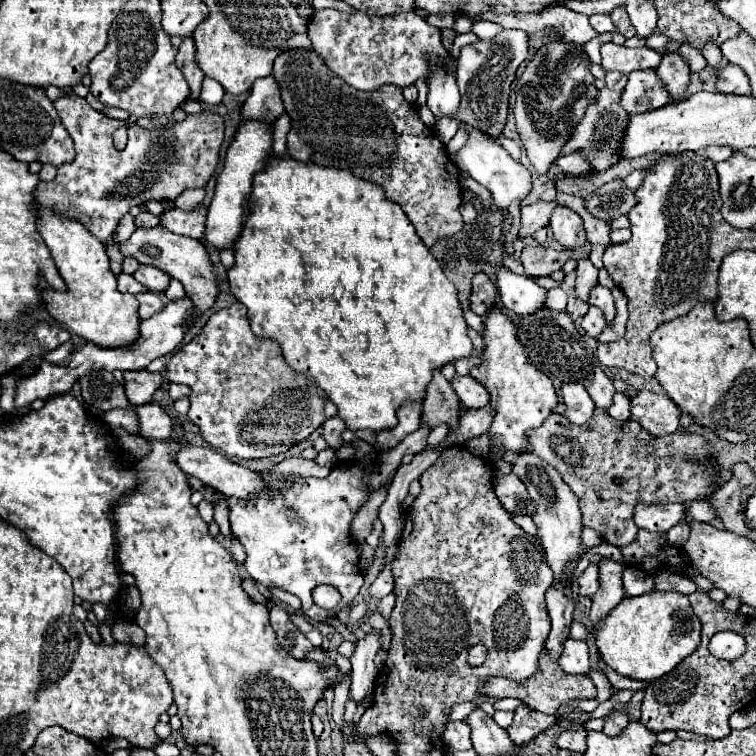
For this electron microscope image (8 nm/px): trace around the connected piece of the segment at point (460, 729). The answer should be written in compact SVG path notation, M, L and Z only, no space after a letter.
M464 720L448 722L446 732L444 732L444 742L454 750L472 750L470 726Z

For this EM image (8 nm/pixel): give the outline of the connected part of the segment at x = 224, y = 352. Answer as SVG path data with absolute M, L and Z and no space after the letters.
M240 302L214 312L208 318L206 328L202 328L202 332L184 344L178 352L174 352L166 366L166 378L170 382L180 382L192 388L188 396L188 418L200 428L200 436L212 448L226 452L230 458L264 458L282 454L308 438L318 426L322 426L324 418L328 418L324 392L308 382L304 374L296 374L284 362L280 346L274 340L260 338L250 330L246 308Z

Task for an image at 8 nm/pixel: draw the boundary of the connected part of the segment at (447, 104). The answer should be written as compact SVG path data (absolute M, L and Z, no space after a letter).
M444 70L432 74L432 82L428 82L428 108L436 118L450 116L458 112L460 92L452 74L444 74Z

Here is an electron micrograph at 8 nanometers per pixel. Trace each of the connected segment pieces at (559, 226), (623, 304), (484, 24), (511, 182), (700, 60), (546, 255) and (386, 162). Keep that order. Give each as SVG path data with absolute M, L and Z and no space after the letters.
M558 206L552 212L550 228L554 238L566 248L582 248L586 244L586 232L582 226L582 218L566 206Z
M618 287L612 289L612 294L615 300L616 316L612 324L606 327L600 336L598 336L597 341L599 343L608 343L617 341L624 337L626 332L626 323L628 320L628 308L627 308L627 297Z
M480 20L480 22L476 22L474 24L474 28L472 28L472 32L478 36L478 38L482 38L482 40L492 40L498 32L502 32L504 28L500 26L500 24L496 24L496 22L488 22L488 20Z
M468 126L472 134L468 136L466 146L456 154L456 164L462 172L468 172L478 184L492 192L492 198L500 210L508 210L510 204L522 204L532 192L532 174L522 162L516 162L502 146L488 140L488 134Z
M682 44L682 46L678 48L678 54L684 58L684 62L690 66L690 70L692 70L694 74L706 68L706 60L704 60L704 56L702 56L696 48L692 48L692 46L688 46L688 44Z
M586 244L584 250L564 250L564 252L556 252L554 248L546 246L524 246L520 260L524 264L526 276L548 276L554 270L562 268L562 264L568 258L578 260L582 254L590 254L590 244Z
M288 50L284 54L280 54L274 62L274 74L276 78L280 78L280 88L282 88L282 100L284 100L284 106L286 106L286 112L290 114L292 118L292 130L288 134L288 154L298 160L298 162L304 162L304 164L324 164L328 168L340 168L340 170L352 170L354 176L366 180L366 182L372 182L376 186L380 186L386 194L388 200L396 202L402 206L404 214L408 216L408 220L412 222L412 226L416 228L416 234L420 236L420 240L430 248L434 246L438 240L442 238L450 238L454 234L458 234L462 230L462 216L460 216L460 204L462 204L462 194L460 194L460 182L458 182L458 168L454 166L454 162L448 158L446 154L446 148L444 144L436 138L436 134L418 118L418 110L414 104L408 104L402 96L402 90L398 86L382 86L380 90L374 90L374 92L360 92L352 86L348 86L344 80L340 80L338 76L334 76L326 66L324 62L316 56L314 50Z

